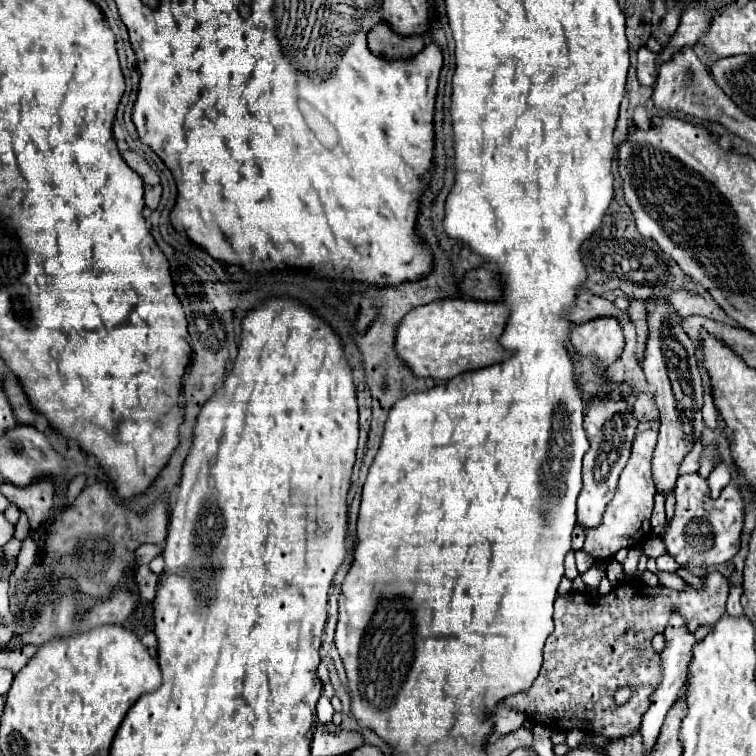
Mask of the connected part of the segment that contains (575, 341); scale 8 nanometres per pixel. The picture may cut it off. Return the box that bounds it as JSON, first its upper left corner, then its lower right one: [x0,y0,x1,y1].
[570,317,624,365]

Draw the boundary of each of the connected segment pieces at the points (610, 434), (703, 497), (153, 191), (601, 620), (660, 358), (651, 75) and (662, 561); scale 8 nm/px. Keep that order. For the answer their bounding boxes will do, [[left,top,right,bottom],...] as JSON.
[[578,399,638,529],[662,473,744,565],[144,185,162,209],[504,573,730,739],[642,297,704,495],[638,47,658,85],[656,553,680,571]]

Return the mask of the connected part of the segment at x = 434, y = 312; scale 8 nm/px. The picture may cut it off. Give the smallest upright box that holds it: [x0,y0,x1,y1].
[396,299,510,381]

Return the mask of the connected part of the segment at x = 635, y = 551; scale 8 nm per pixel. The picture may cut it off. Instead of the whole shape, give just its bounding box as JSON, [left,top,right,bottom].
[622,547,642,576]

